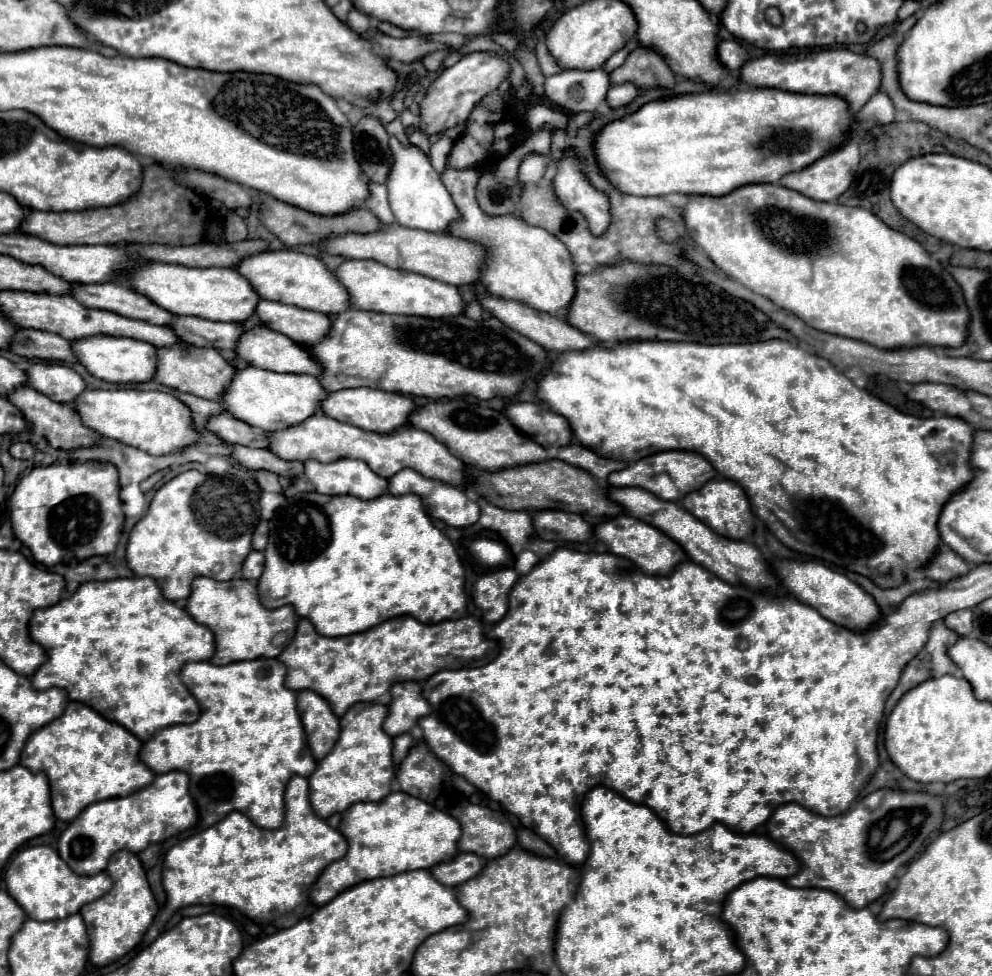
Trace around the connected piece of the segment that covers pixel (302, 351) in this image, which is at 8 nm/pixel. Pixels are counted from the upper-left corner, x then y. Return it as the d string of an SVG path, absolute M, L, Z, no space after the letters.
M254 326L250 330L244 330L244 334L240 334L240 342L236 342L234 354L256 368L272 372L292 372L292 374L312 374L312 376L322 374L322 366L312 358L308 348L304 348L298 342L292 342L288 336L280 332L268 330L268 326Z

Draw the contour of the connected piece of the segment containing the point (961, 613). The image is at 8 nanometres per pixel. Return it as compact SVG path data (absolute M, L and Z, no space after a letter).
M958 610L944 618L944 624L958 632L960 636L968 636L972 632L972 610Z

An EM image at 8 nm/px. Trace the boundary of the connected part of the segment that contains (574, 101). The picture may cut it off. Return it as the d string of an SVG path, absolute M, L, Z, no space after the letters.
M596 68L596 70L562 70L554 76L548 76L544 80L544 96L570 110L570 112L594 112L598 108L598 104L604 100L606 92L610 88L610 74L604 68Z

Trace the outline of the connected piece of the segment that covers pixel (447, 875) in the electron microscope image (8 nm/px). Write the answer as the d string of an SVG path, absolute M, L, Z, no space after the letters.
M460 852L452 862L442 862L438 866L434 866L430 872L444 886L456 888L456 886L476 878L476 874L480 874L482 868L484 868L484 862L480 856Z

